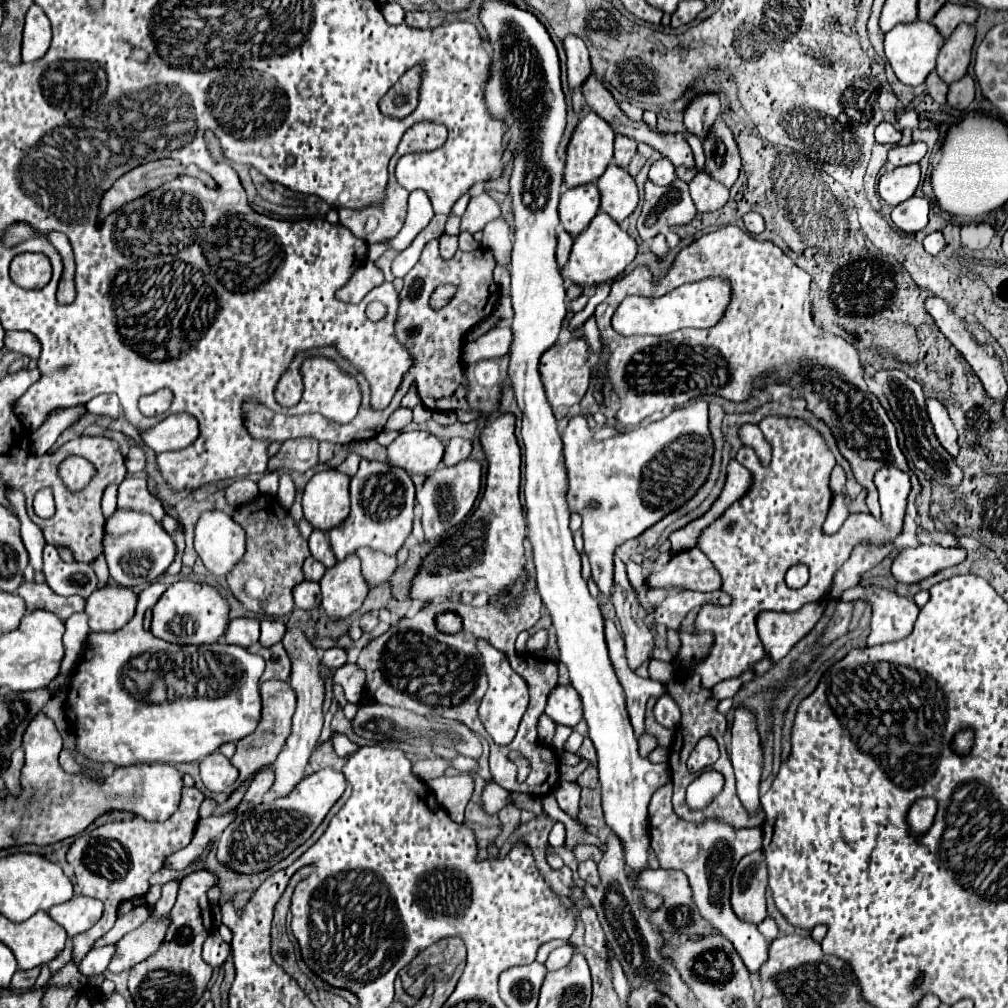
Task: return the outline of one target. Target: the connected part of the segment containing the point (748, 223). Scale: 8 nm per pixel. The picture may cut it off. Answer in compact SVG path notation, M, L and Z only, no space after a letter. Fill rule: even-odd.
M747 212L747 214L743 216L743 222L745 222L745 228L747 228L751 234L759 234L759 232L763 232L763 228L765 228L763 218L761 218L761 214L757 214L757 212Z

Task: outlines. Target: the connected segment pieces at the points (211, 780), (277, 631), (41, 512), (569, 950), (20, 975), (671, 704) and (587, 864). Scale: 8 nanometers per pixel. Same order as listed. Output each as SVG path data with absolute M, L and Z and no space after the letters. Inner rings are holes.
M213 752L205 756L205 760L201 760L201 780L207 790L229 792L237 778L239 778L237 768L229 762L229 758L225 758L219 752Z
M263 618L261 620L261 646L269 648L277 642L281 642L281 636L285 636L287 626L275 618Z
M49 488L39 490L37 496L35 496L33 506L35 506L35 514L41 516L41 518L49 518L49 516L53 516L53 512L55 512L55 504L53 504L53 494L51 494L51 490L49 490Z
M565 944L565 946L561 946L561 948L557 948L557 950L553 950L553 952L549 954L549 958L547 958L545 966L547 966L547 970L555 972L555 970L565 968L565 966L569 964L569 960L571 960L571 958L573 958L573 946Z
M33 968L33 970L17 970L15 974L13 974L13 978L11 978L11 986L15 988L15 990L29 990L33 984L35 984L35 980L37 980L37 976L39 976L39 968Z
M661 696L653 708L653 714L655 714L655 720L665 728L675 730L679 726L681 712L679 712L679 706L675 704L675 700L671 696Z
M585 860L579 864L579 876L587 882L587 884L599 884L599 874L597 874L597 864L593 860Z

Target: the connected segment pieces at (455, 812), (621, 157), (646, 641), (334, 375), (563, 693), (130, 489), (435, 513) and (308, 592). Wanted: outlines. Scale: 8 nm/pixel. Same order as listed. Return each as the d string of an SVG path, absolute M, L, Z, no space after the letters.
M457 774L457 776L441 776L429 780L427 786L437 796L439 804L447 810L451 820L463 822L463 810L473 794L473 778L471 774Z
M615 136L615 164L627 168L631 158L637 154L637 142L627 136Z
M615 556L615 586L613 586L613 606L617 610L621 628L623 628L623 640L627 646L627 660L629 668L639 668L653 650L653 634L645 626L639 600L635 598L635 590L631 588L625 572L625 564L619 556Z
M325 358L307 360L301 368L301 374L303 374L303 382L305 382L305 392L301 398L301 404L305 404L305 414L321 414L339 424L345 424L355 418L359 402L361 402L355 378L341 372L341 368L337 368L331 360L325 360Z
M557 686L547 700L545 714L555 724L565 724L569 728L577 726L583 720L583 704L577 692L571 686Z
M129 478L129 480L125 480L125 484L119 486L117 506L119 508L133 508L135 512L151 514L157 522L161 522L165 516L163 504L159 502L159 498L155 498L149 492L147 480L143 480L143 478Z
M463 460L455 466L445 466L427 476L423 488L417 492L417 502L421 504L421 524L425 540L443 536L447 530L457 526L473 508L473 502L481 488L481 464L475 460Z
M303 580L301 584L295 586L295 590L293 590L293 598L295 598L295 608L303 608L303 610L319 608L319 602L321 602L319 584L317 584L317 582Z

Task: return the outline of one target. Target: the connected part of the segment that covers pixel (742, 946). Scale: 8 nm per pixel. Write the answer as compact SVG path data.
M667 784L659 788L651 802L649 802L649 822L651 822L651 848L661 864L661 868L681 870L689 878L689 886L693 892L693 902L701 916L709 920L709 924L719 930L725 938L729 938L737 950L737 954L743 958L743 964L757 972L761 964L767 958L769 942L763 938L763 934L757 930L755 924L747 924L733 916L731 904L729 904L729 892L731 892L731 874L735 872L737 862L755 850L761 848L761 828L741 828L733 830L731 826L707 820L703 824L693 824L681 820L673 808L671 808L671 792L673 786Z

